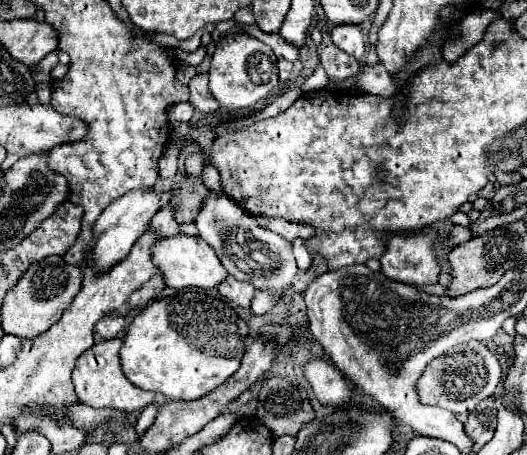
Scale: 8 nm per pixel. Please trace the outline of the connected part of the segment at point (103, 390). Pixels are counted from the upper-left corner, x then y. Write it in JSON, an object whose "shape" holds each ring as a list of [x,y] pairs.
{"shape":[[[113,338],[111,342],[99,342],[99,344],[91,346],[87,352],[83,352],[79,356],[77,366],[73,370],[73,384],[75,384],[75,392],[79,396],[79,402],[93,406],[93,408],[117,408],[117,410],[133,414],[155,400],[153,392],[145,392],[145,390],[133,386],[125,378],[121,364],[119,364],[121,344],[123,344],[121,338]]]}

